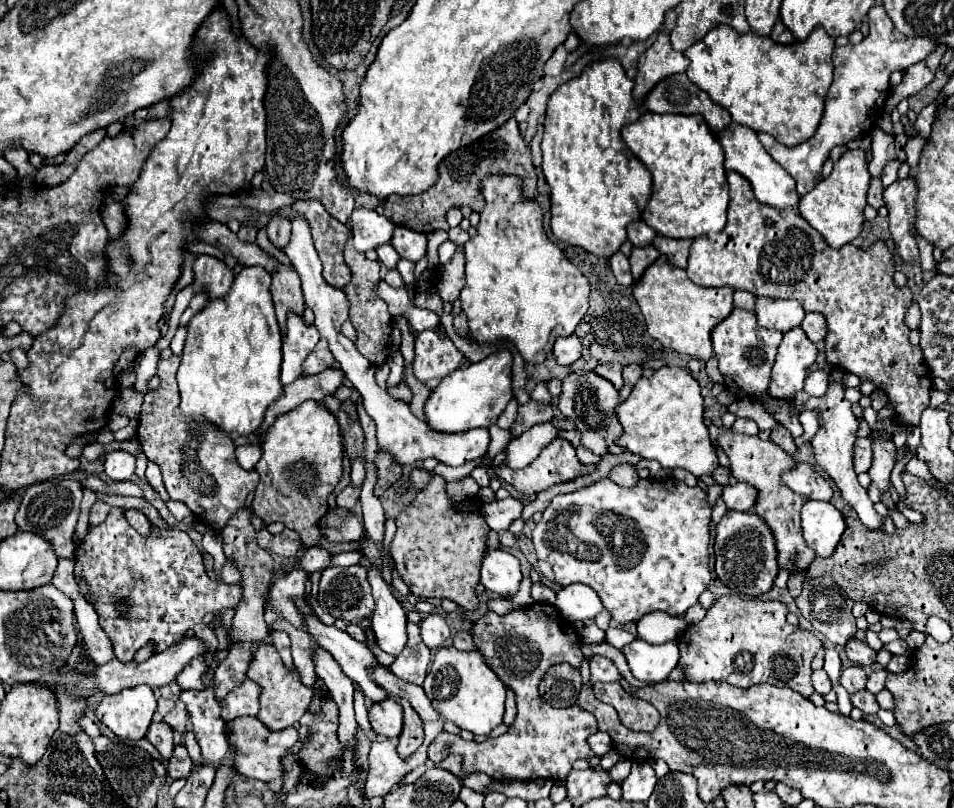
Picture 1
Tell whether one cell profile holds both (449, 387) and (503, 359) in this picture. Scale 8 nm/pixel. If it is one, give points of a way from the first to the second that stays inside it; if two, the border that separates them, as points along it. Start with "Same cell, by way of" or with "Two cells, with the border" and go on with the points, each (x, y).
Same cell, by way of (483, 381)

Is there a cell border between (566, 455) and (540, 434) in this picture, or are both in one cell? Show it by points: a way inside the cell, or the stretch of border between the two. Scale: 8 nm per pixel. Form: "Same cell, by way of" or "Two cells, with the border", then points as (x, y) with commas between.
Two cells, with the border (505, 463), (510, 468), (525, 468), (532, 460), (535, 460), (535, 457), (540, 455), (544, 446), (560, 437)

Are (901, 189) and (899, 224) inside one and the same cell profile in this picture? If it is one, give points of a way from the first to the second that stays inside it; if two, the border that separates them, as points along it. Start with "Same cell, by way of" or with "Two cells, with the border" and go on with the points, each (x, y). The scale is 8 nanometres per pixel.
Same cell, by way of (900, 206)

